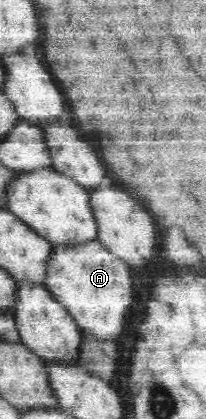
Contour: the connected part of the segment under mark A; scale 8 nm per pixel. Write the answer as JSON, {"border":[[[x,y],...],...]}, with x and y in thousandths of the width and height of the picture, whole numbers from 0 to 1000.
{"border":[[[476,573],[388,587],[262,587],[238,656],[204,678],[311,726],[393,785],[495,814],[573,814],[660,718],[631,635]]]}

